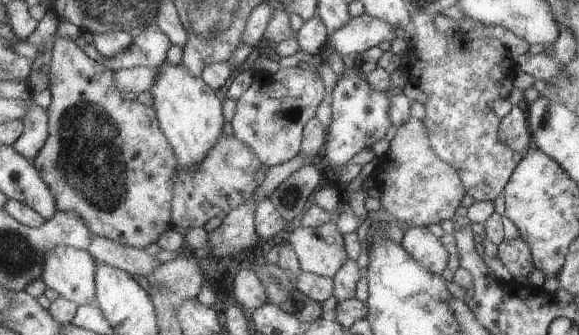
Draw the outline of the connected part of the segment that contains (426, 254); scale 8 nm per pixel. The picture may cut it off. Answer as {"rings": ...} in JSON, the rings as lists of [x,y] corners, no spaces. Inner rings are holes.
{"rings":[[[411,226],[402,235],[399,245],[429,273],[440,274],[447,265],[449,255],[445,247],[423,226]]]}

